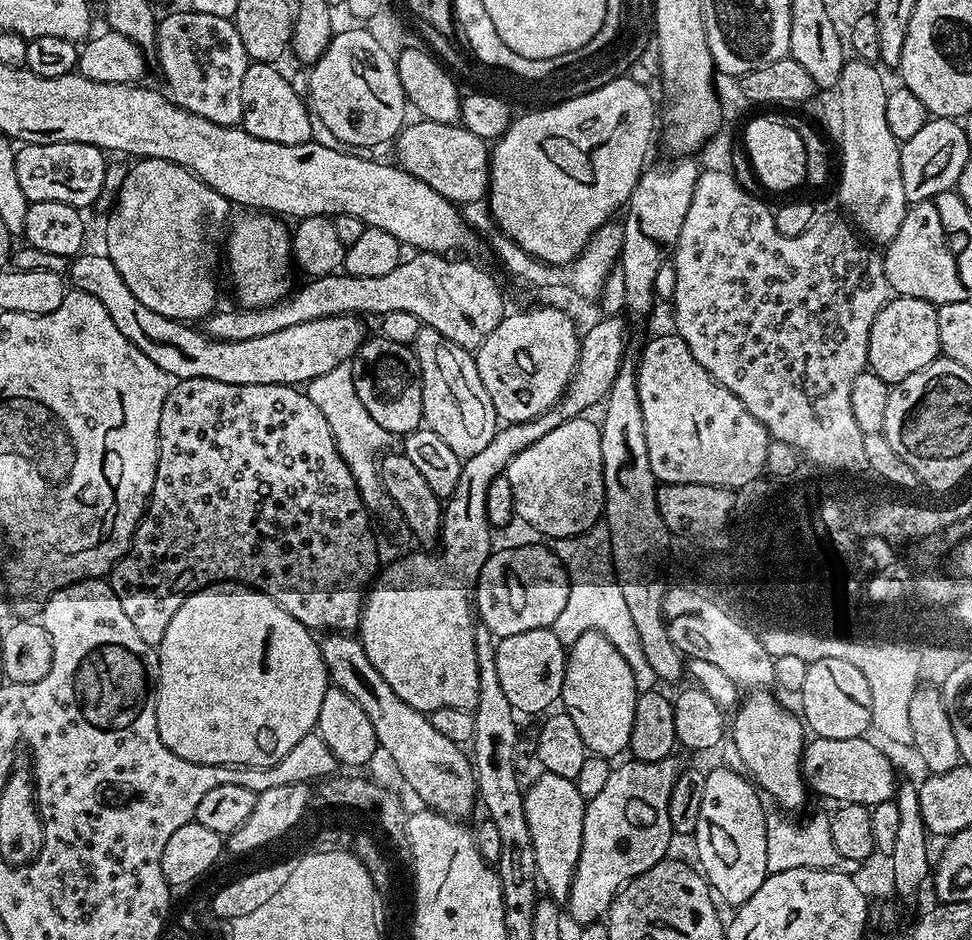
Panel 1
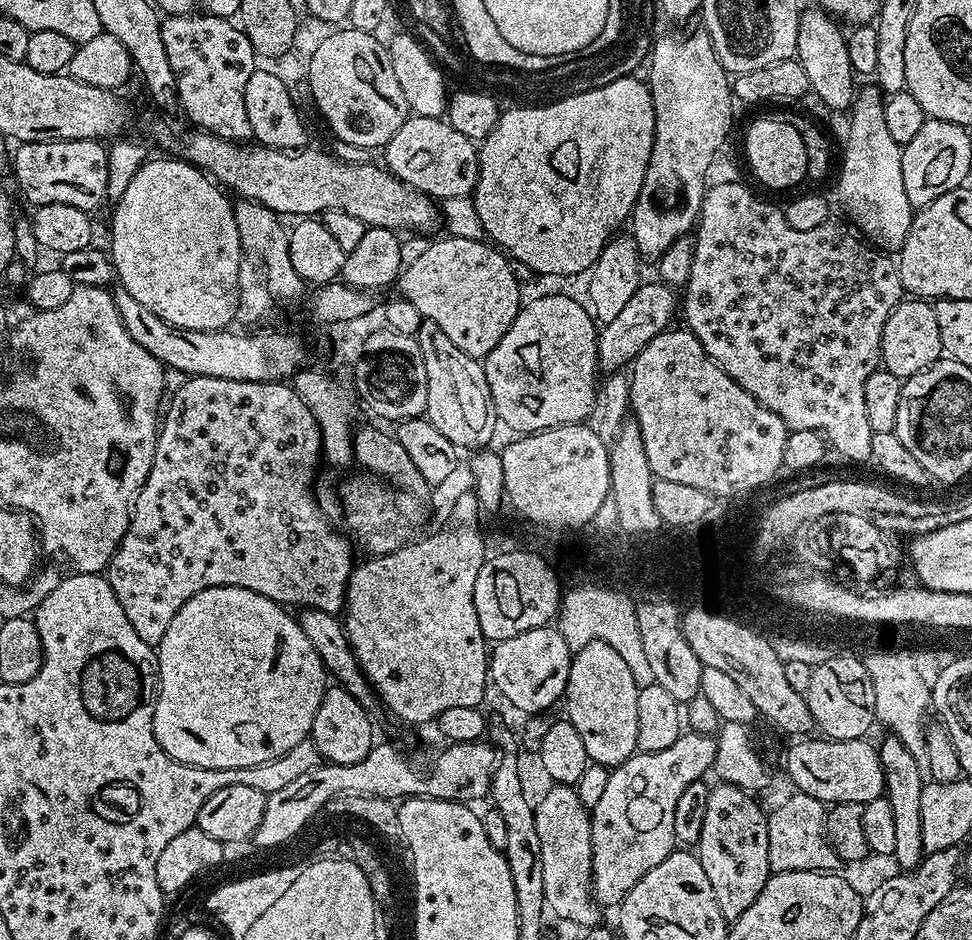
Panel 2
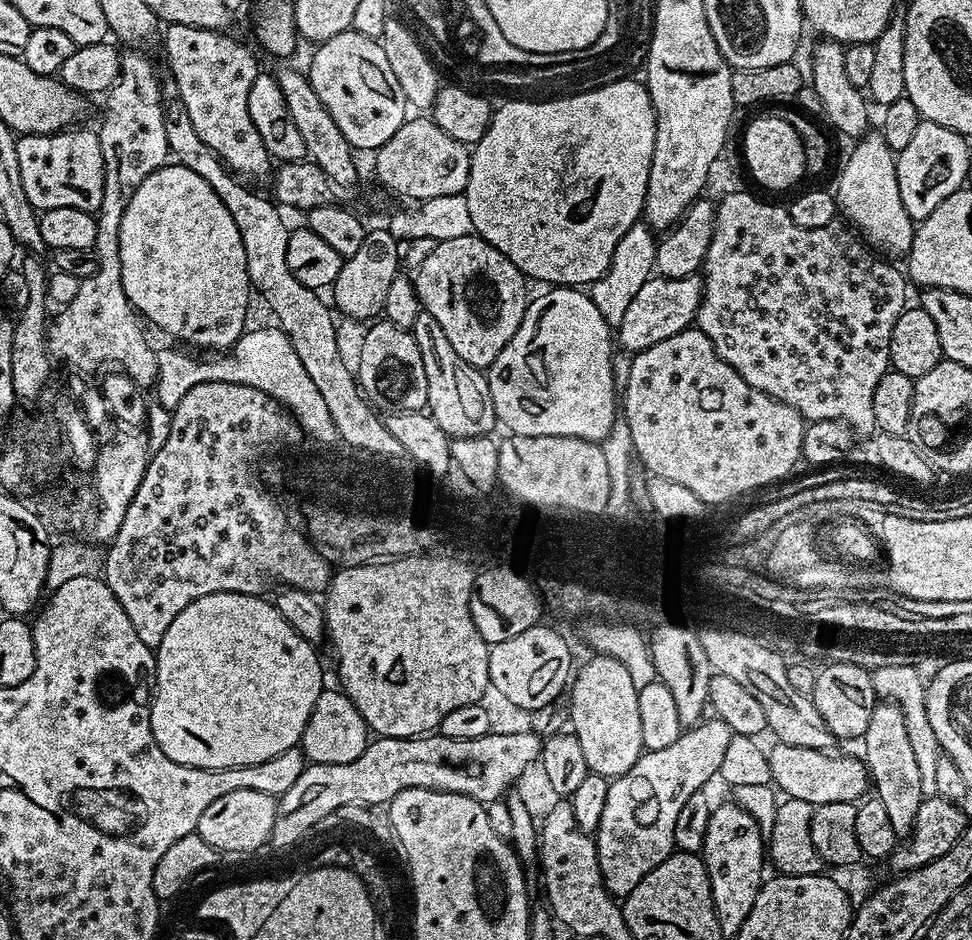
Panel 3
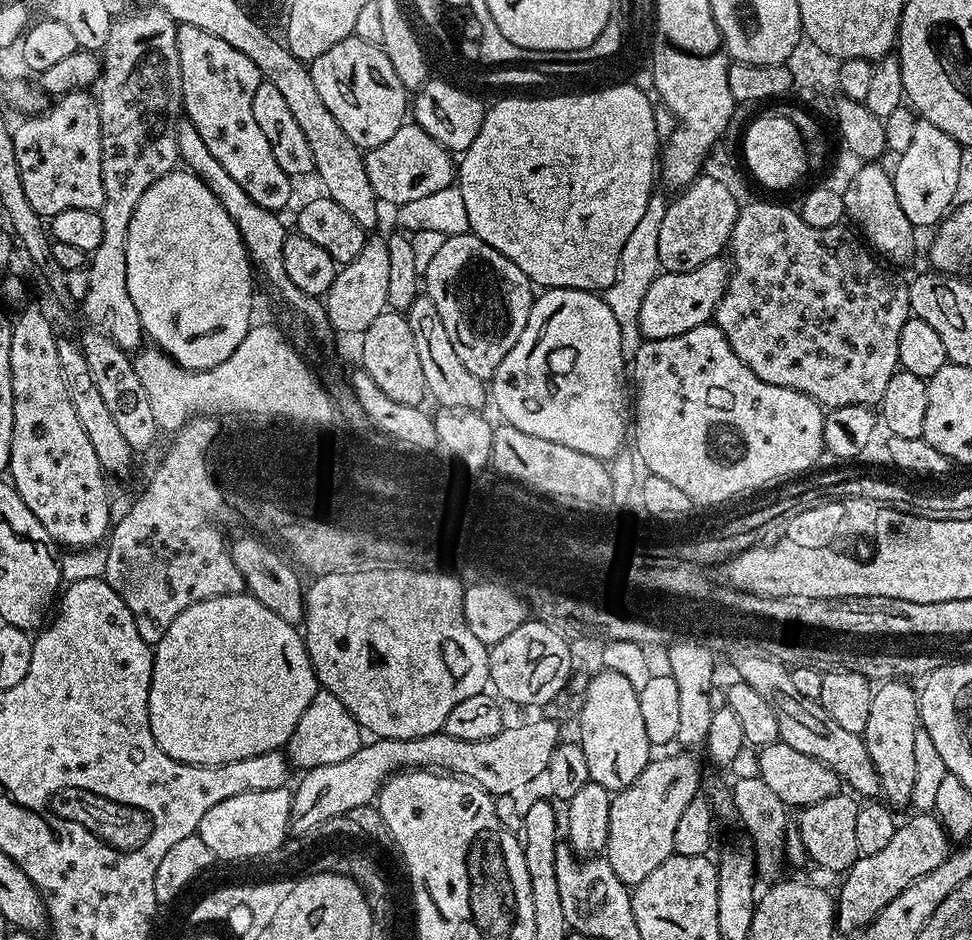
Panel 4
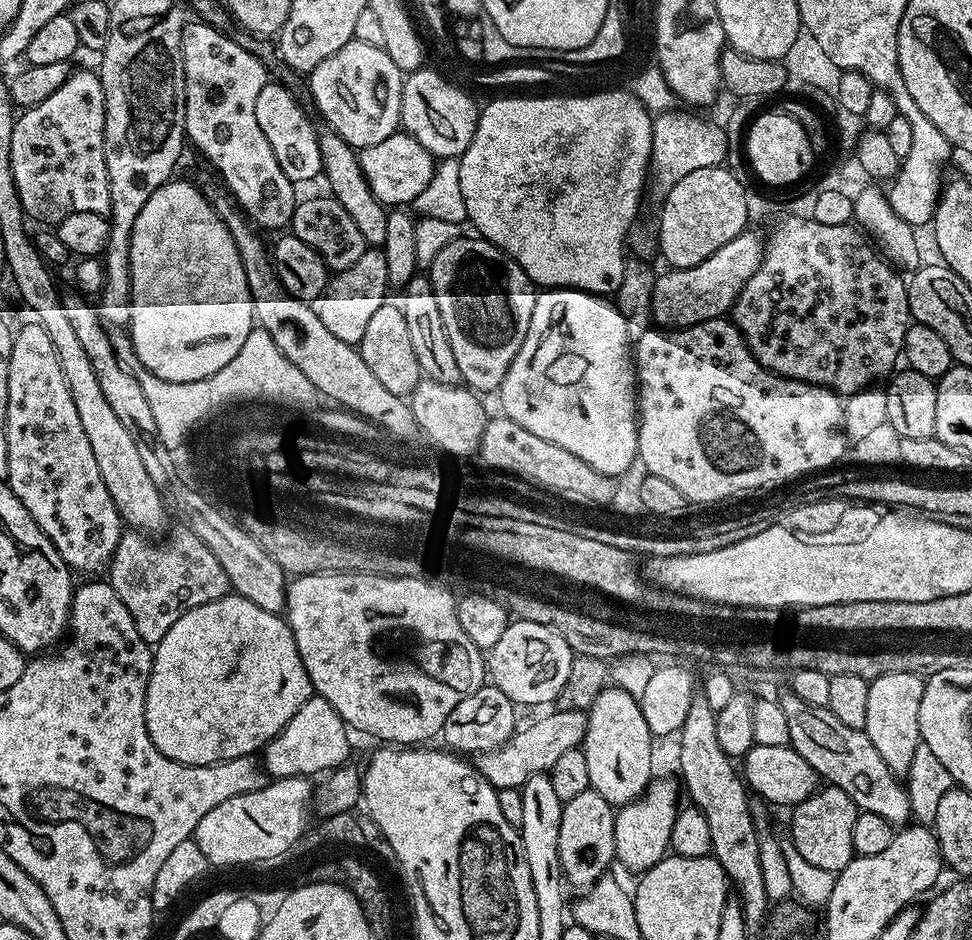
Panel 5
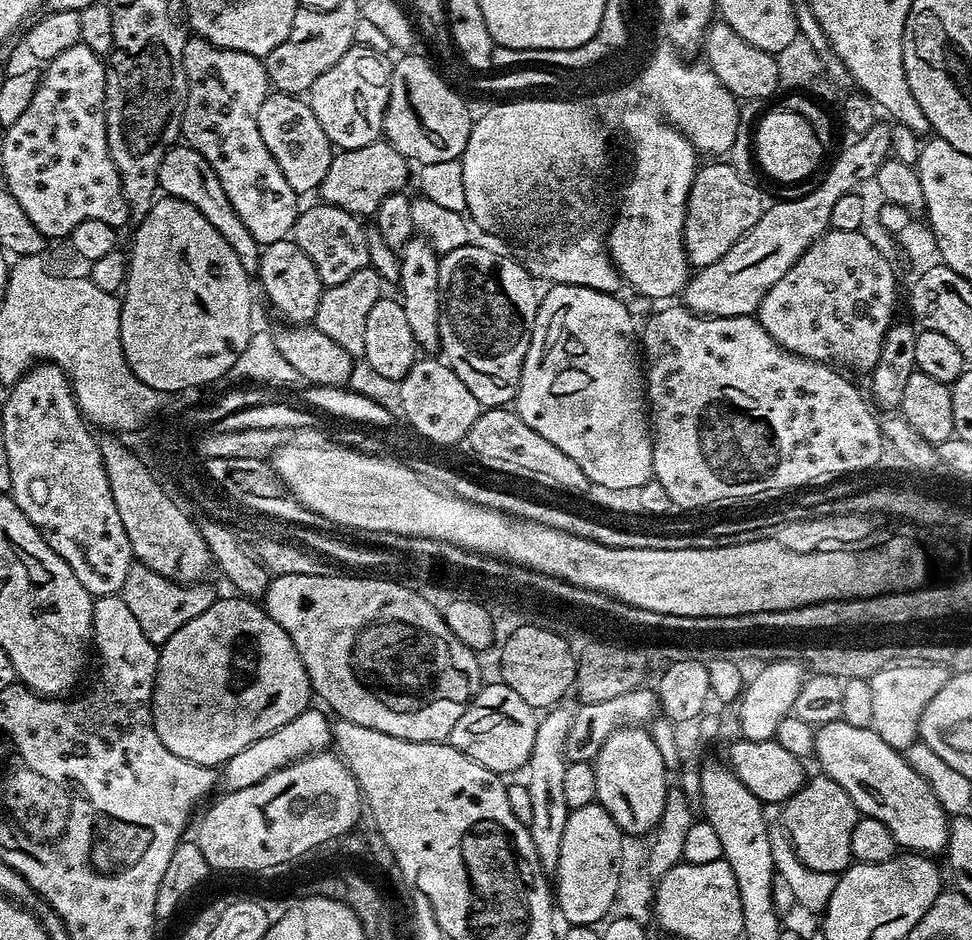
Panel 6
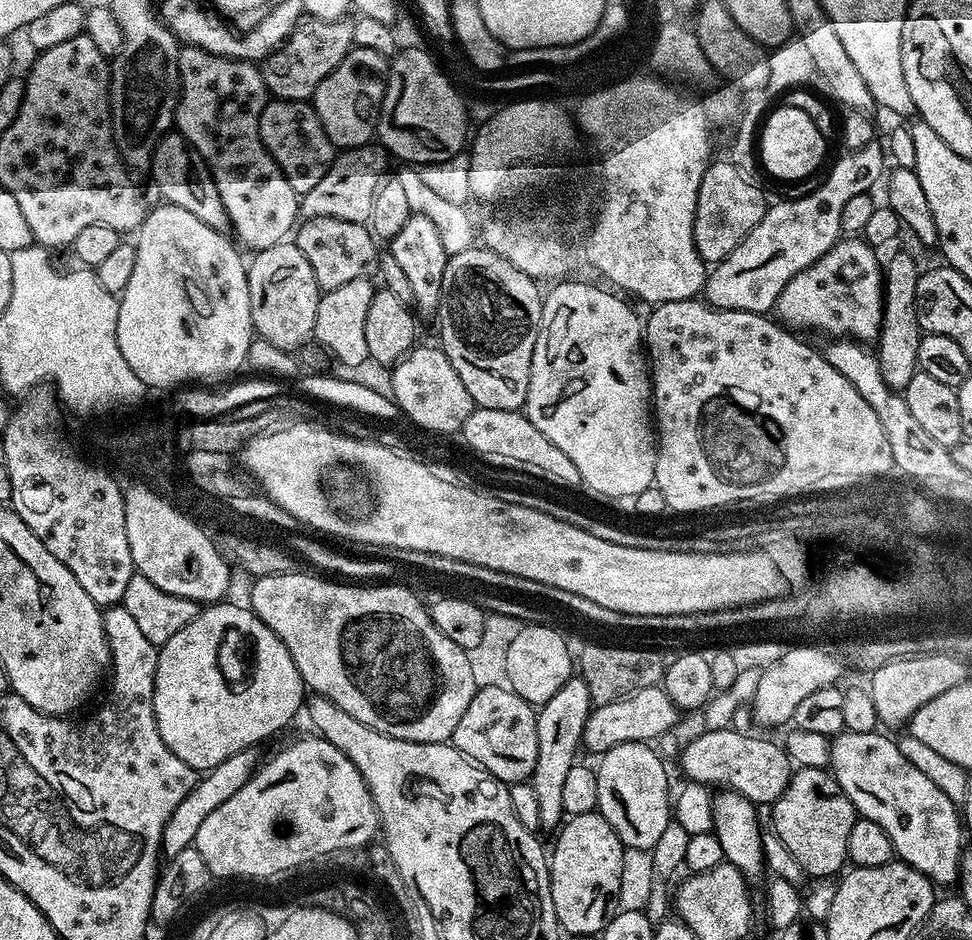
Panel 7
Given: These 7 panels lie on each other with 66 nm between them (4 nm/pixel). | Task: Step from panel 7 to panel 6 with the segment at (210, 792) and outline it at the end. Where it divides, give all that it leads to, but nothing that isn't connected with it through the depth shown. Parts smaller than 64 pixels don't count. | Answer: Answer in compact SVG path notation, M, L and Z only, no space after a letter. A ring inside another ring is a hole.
M309 706L302 714L298 714L298 718L290 718L286 726L278 726L274 734L266 734L266 738L250 742L250 746L246 746L242 754L234 754L234 758L230 758L227 764L223 765L223 787L229 792L236 792L240 788L254 786L262 782L262 778L274 774L274 770L290 766L307 756L313 756L315 752L325 751L333 743L333 721L328 720L329 713L324 712L319 712L316 706Z

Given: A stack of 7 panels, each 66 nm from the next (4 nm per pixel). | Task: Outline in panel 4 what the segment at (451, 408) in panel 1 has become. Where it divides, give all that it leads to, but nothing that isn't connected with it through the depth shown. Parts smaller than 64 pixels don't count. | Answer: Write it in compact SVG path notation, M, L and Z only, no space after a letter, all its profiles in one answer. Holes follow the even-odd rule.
M427 294L416 297L416 301L408 307L406 313L410 334L414 334L414 347L418 350L418 358L422 362L422 378L427 395L432 396L440 406L455 406L460 410L480 410L486 404L486 384L478 379L462 361L454 350L454 342L450 342L450 334L446 334L446 326L442 326L442 318L438 318L438 310L434 302L430 302Z

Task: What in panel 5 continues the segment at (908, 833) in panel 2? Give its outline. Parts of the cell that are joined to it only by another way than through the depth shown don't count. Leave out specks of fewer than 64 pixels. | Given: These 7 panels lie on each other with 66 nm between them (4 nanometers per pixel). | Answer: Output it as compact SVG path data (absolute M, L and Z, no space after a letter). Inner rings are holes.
M918 673L882 674L868 684L866 698L866 722L862 731L874 742L878 754L897 774L907 773L914 762L914 750L921 744L918 710L922 706L925 677Z

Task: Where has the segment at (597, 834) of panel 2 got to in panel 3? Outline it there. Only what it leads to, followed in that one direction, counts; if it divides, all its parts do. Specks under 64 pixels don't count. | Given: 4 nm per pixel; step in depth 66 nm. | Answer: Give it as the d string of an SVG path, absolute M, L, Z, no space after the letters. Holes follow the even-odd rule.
M715 718L705 719L681 731L674 746L663 750L645 751L626 770L626 774L615 777L608 785L606 807L602 810L602 822L598 822L594 833L596 853L602 870L604 884L617 898L629 896L667 856L674 851L674 822L682 805L690 794L701 791L707 780L716 780L726 746L733 736L726 722Z

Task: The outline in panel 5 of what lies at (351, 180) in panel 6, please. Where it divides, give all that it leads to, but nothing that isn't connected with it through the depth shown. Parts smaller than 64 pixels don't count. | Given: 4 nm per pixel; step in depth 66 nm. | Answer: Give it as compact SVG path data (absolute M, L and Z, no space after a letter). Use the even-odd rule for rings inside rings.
M397 130L390 138L378 142L378 146L366 146L359 149L358 167L374 198L378 198L381 204L385 206L408 206L418 198L422 190L430 185L430 180L436 172L437 165L434 163L434 157L413 136L409 136L402 130Z

